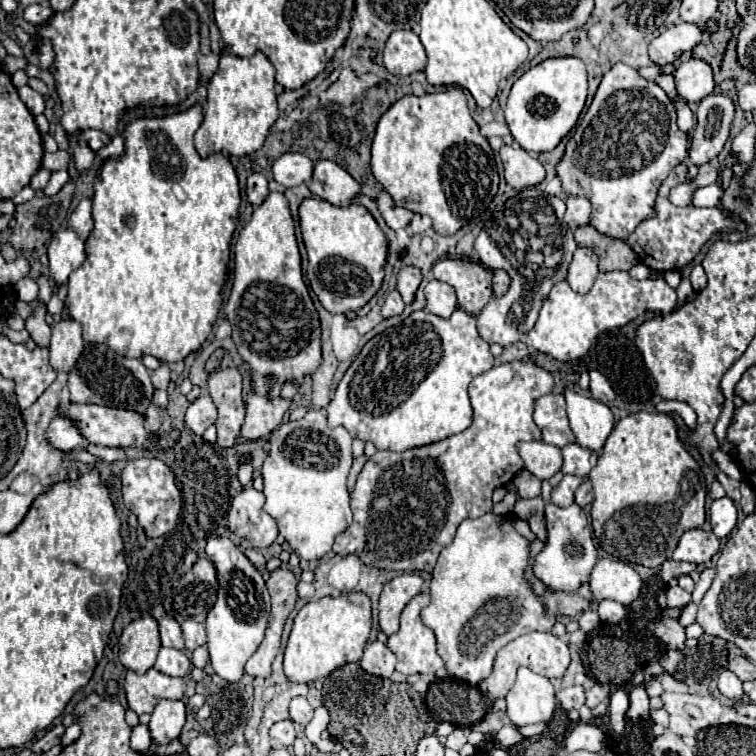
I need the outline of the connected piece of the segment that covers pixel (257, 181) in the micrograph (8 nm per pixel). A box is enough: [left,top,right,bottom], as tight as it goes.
[246,174,268,208]

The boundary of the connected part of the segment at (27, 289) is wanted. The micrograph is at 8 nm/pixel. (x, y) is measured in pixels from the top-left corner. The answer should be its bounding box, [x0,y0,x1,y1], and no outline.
[16,276,38,302]

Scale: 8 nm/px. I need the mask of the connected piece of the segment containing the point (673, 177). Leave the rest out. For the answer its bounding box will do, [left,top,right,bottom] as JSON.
[628,164,744,270]

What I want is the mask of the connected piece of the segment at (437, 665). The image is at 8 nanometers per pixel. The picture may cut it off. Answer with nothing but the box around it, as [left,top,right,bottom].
[388,592,444,674]

